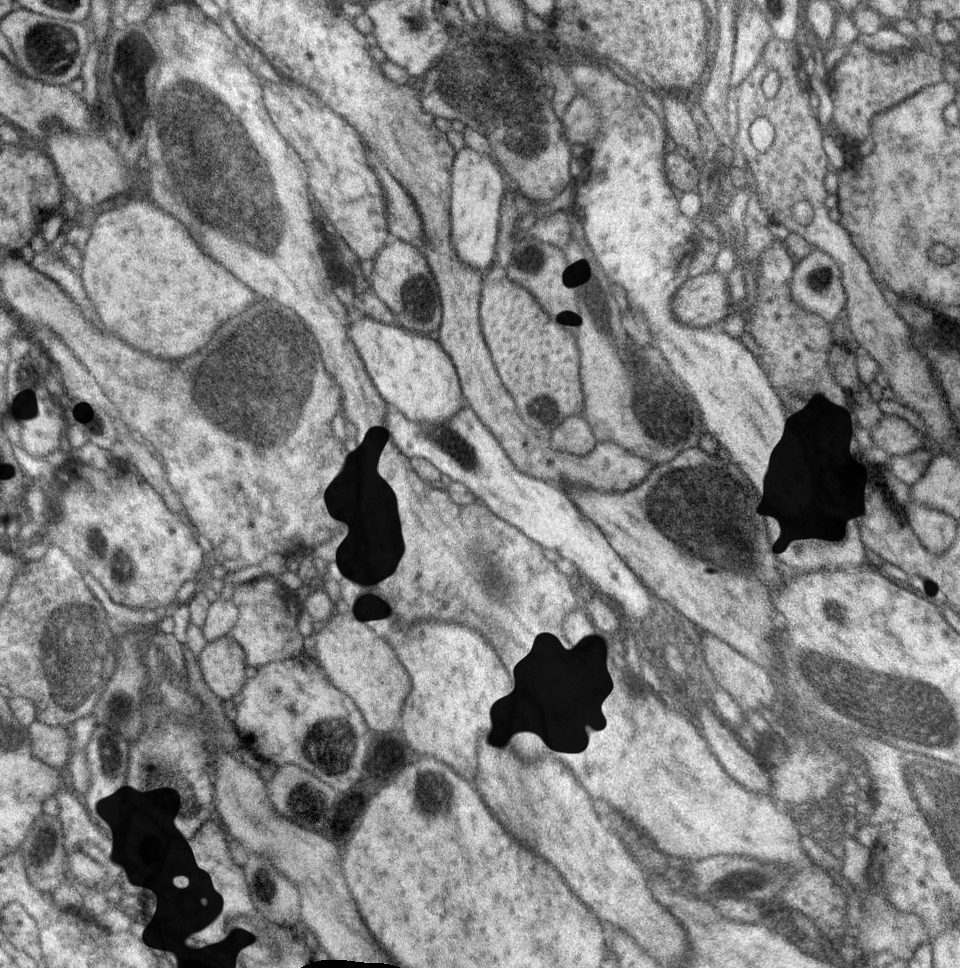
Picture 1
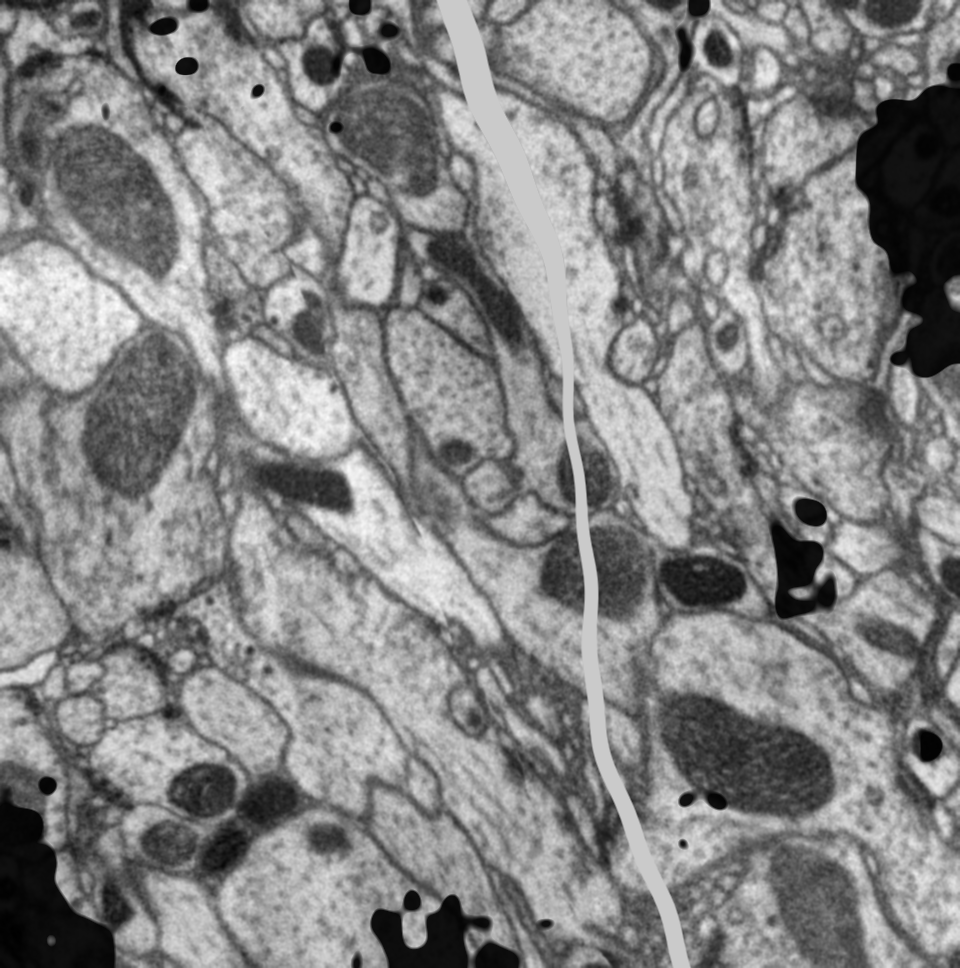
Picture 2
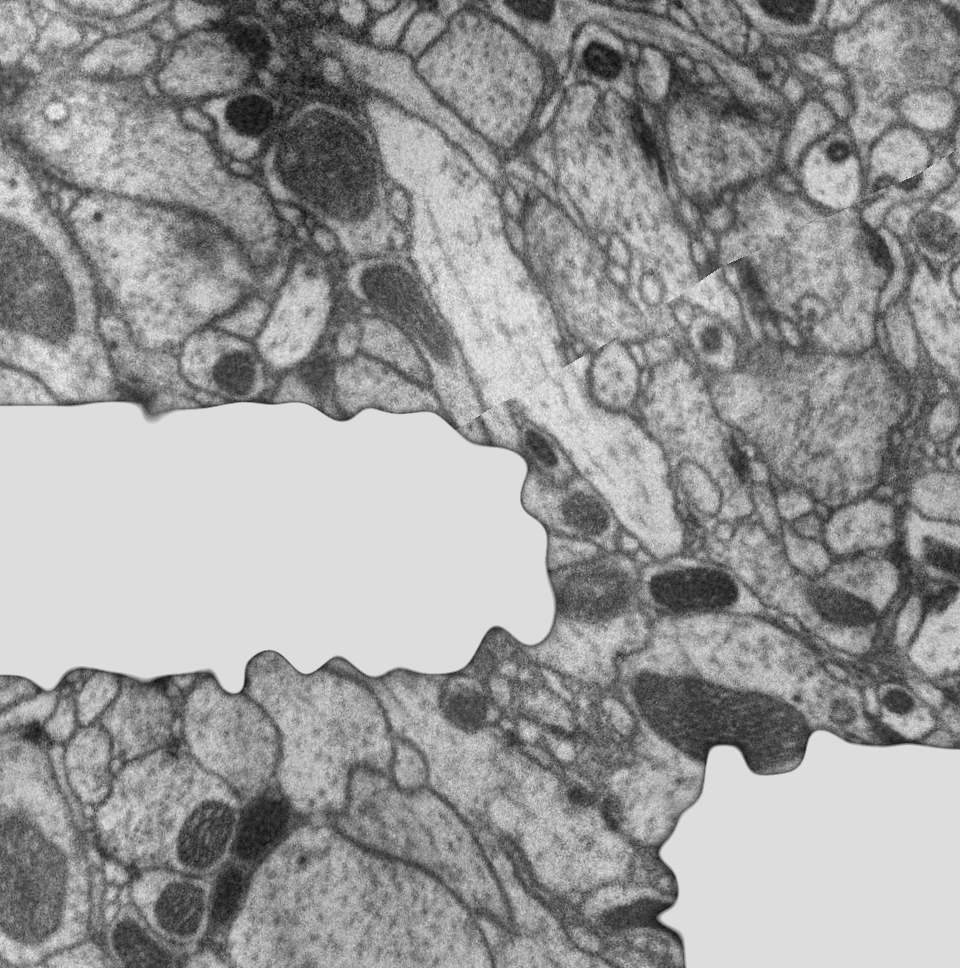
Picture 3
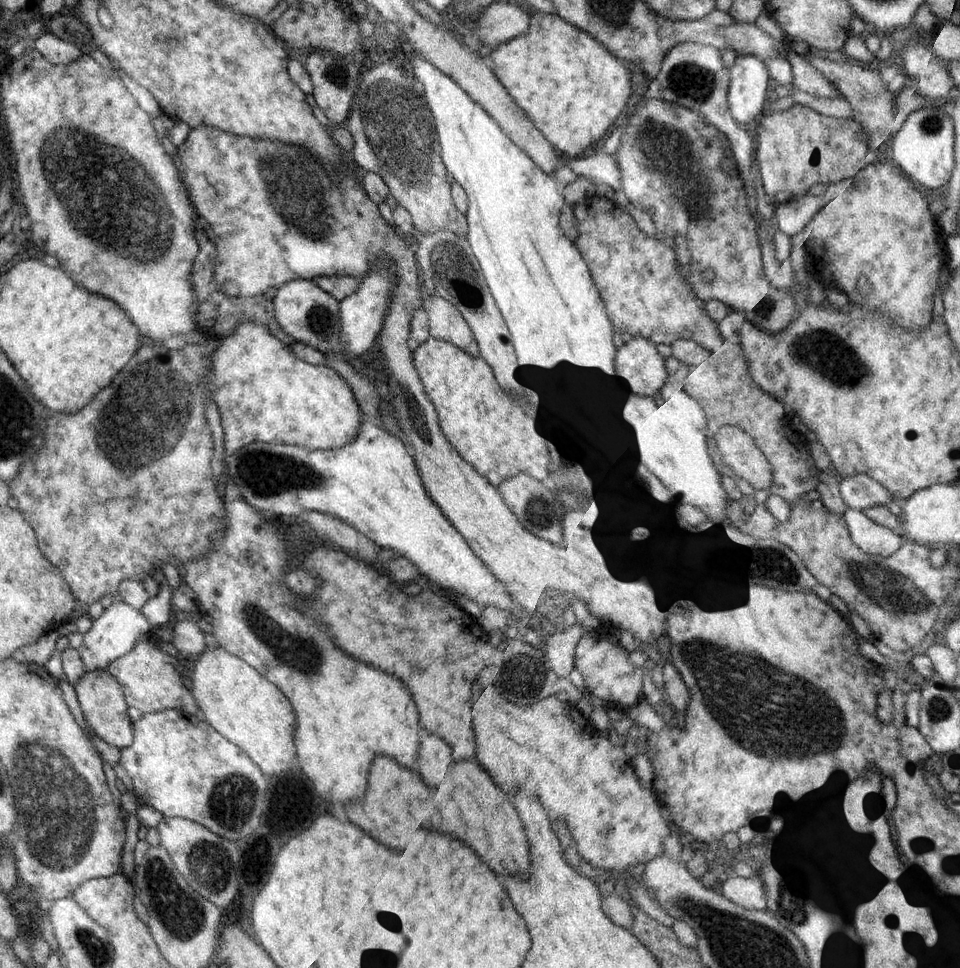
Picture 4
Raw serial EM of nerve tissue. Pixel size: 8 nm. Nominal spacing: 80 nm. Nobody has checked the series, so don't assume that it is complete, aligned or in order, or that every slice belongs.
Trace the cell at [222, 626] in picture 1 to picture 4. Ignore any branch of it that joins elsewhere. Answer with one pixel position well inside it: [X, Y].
[115, 635]

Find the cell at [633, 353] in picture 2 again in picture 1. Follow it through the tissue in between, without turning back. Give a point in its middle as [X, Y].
[703, 300]

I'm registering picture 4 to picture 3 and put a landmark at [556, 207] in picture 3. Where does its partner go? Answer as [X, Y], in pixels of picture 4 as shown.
[622, 214]

